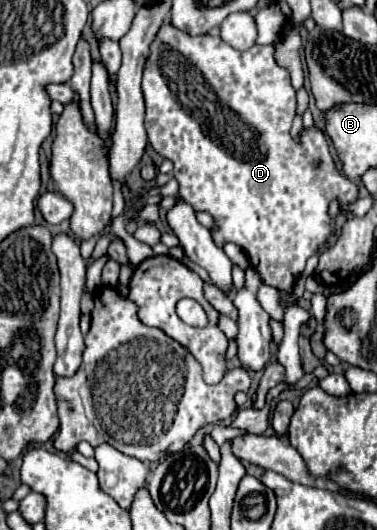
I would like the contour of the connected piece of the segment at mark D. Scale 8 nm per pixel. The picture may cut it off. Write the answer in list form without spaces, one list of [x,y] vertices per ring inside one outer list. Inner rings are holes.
[[[162,23],[162,27],[158,29],[156,37],[150,43],[150,55],[146,59],[146,67],[144,67],[144,77],[142,77],[142,91],[144,91],[144,101],[146,101],[146,133],[148,133],[148,141],[152,143],[152,147],[166,159],[170,159],[174,163],[174,179],[180,185],[180,197],[184,201],[188,201],[196,211],[206,211],[214,217],[218,231],[212,231],[212,239],[218,247],[222,247],[226,241],[232,241],[236,245],[240,245],[248,255],[250,255],[250,263],[252,267],[260,273],[262,281],[266,285],[278,287],[282,291],[282,305],[286,307],[292,297],[290,297],[290,287],[294,285],[294,281],[298,279],[298,275],[304,271],[308,257],[318,249],[320,243],[326,241],[326,237],[330,235],[330,215],[328,215],[328,203],[338,197],[342,203],[354,201],[358,197],[358,187],[344,177],[342,173],[336,171],[334,161],[330,157],[328,151],[328,141],[324,137],[322,131],[312,129],[312,131],[302,131],[302,147],[298,143],[292,141],[290,137],[290,127],[292,127],[292,119],[294,119],[294,111],[296,111],[296,95],[294,89],[290,85],[290,73],[286,67],[278,65],[276,61],[276,45],[254,45],[248,51],[238,51],[234,47],[230,47],[228,43],[224,43],[220,37],[212,37],[212,35],[188,35],[184,31],[178,31],[172,23]],[[204,101],[218,101],[224,109],[218,109],[216,113],[210,111],[210,115],[204,119]],[[320,159],[322,165],[316,165],[314,161]]]

